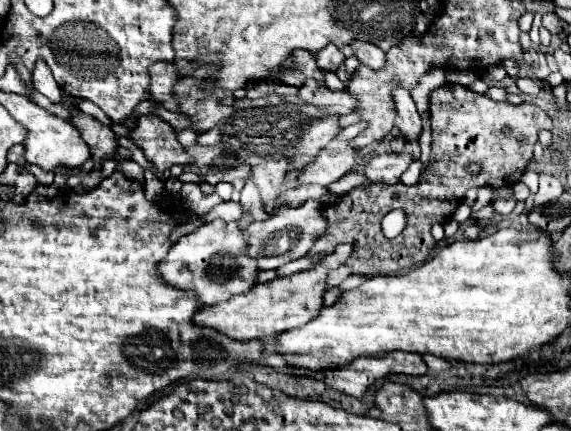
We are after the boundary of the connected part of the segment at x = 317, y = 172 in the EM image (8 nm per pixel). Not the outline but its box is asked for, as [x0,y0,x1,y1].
[299,137,359,187]

